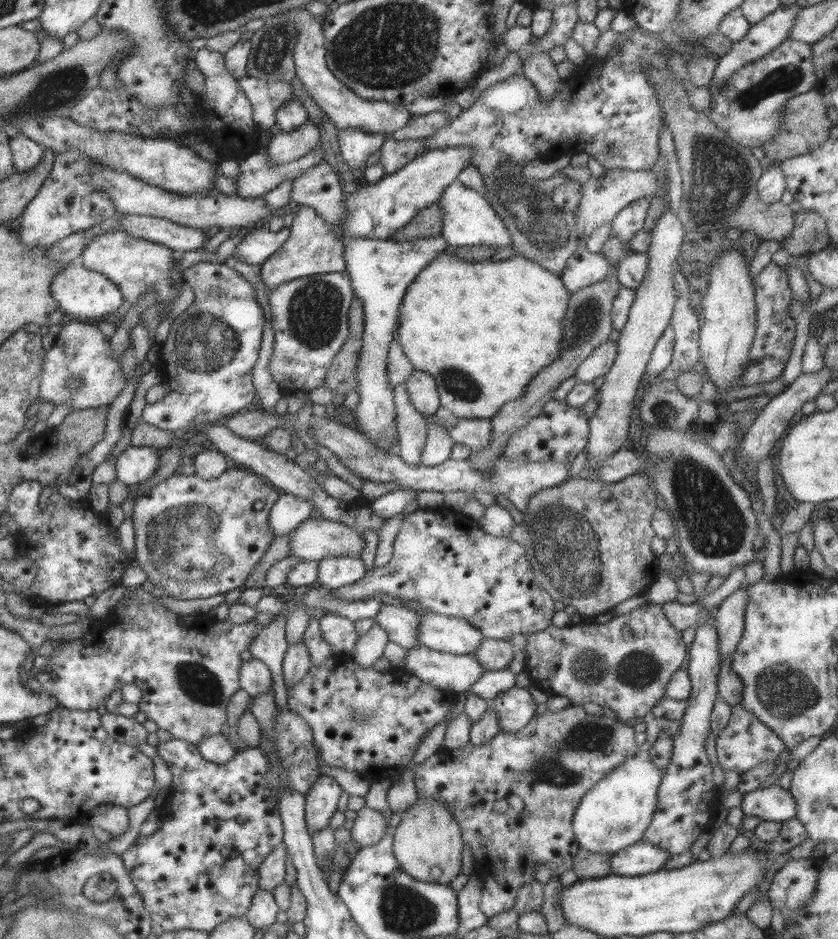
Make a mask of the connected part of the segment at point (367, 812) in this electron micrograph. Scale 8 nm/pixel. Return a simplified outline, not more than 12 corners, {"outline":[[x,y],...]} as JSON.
{"outline":[[366,804],[349,829],[360,848],[377,844],[387,820]]}

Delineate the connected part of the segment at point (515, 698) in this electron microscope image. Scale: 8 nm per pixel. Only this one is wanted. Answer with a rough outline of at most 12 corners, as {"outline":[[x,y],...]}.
{"outline":[[511,687],[489,700],[503,732],[535,716],[528,689]]}

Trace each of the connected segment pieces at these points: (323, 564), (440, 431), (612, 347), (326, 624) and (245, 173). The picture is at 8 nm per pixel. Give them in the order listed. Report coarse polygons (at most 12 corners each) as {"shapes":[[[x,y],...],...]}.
{"shapes":[[[329,556],[316,584],[335,589],[363,578],[360,558]],[[429,422],[420,464],[437,466],[454,445],[438,422]],[[616,343],[597,345],[576,368],[577,382],[591,383],[613,364]],[[336,614],[318,619],[333,655],[353,651],[354,622]],[[265,146],[239,160],[236,195],[263,197],[325,162],[323,151],[271,165]]]}

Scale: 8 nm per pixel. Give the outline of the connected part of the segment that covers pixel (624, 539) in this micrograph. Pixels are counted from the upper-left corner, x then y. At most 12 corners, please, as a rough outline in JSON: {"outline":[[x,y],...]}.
{"outline":[[649,474],[529,497],[509,539],[593,616],[655,581]]}

